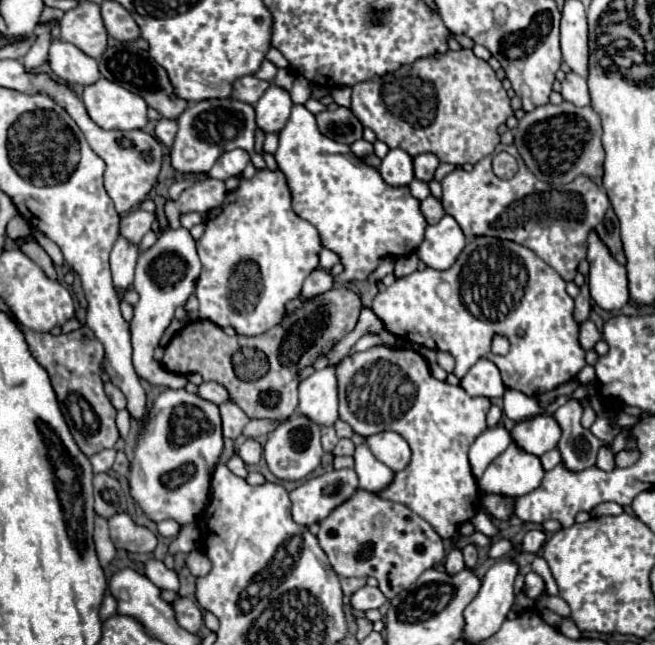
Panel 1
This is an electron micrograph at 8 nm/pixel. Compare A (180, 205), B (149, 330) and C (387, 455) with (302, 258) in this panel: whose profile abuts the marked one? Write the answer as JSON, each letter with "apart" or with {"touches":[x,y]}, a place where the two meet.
{"A":{"touches":[219,205]},"B":{"touches":[200,263]},"C":"apart"}

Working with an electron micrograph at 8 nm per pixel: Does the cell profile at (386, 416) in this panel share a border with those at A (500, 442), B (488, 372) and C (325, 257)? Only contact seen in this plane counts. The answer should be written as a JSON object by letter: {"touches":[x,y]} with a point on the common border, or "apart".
{"A":{"touches":[468,458]},"B":{"touches":[471,395]},"C":"apart"}

